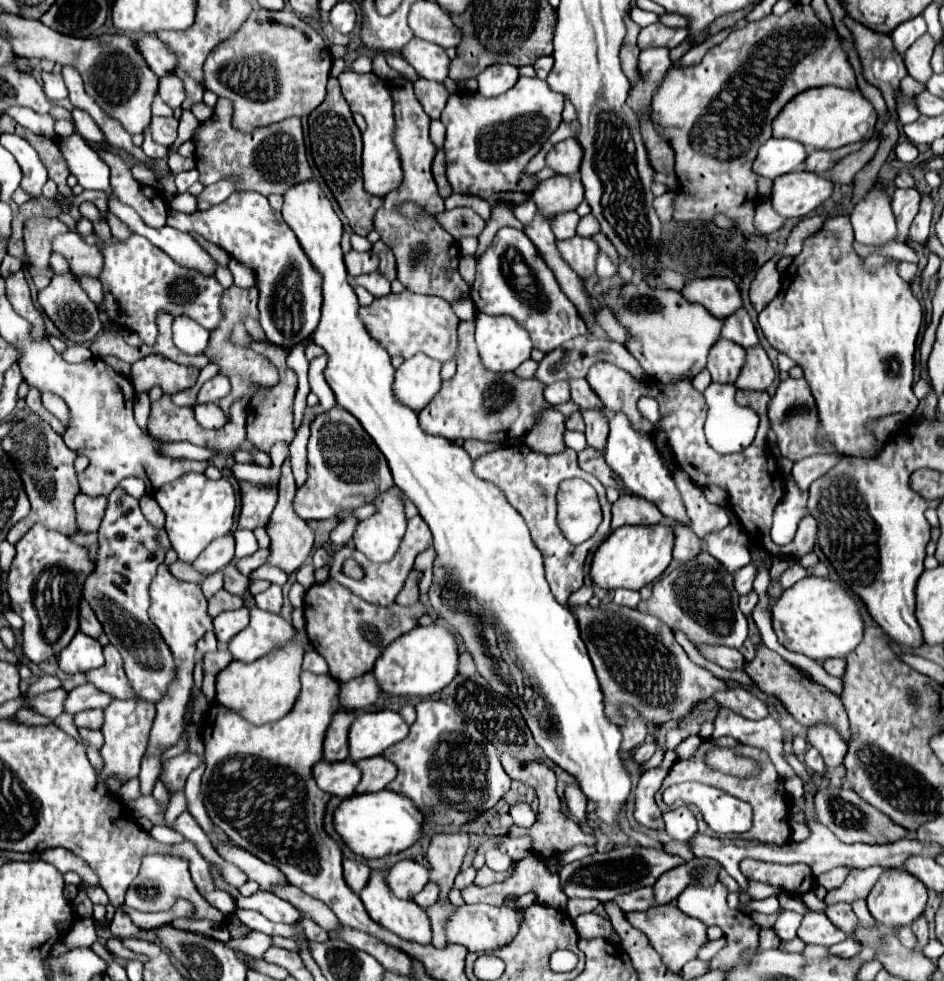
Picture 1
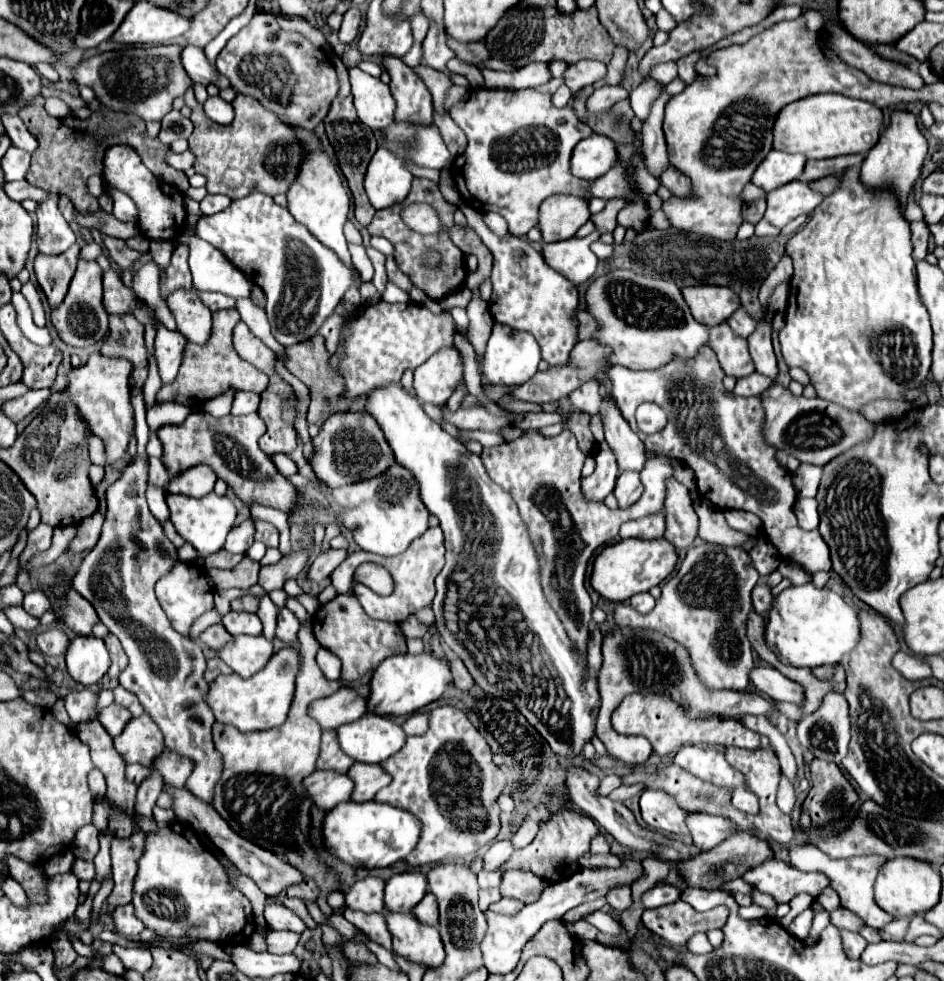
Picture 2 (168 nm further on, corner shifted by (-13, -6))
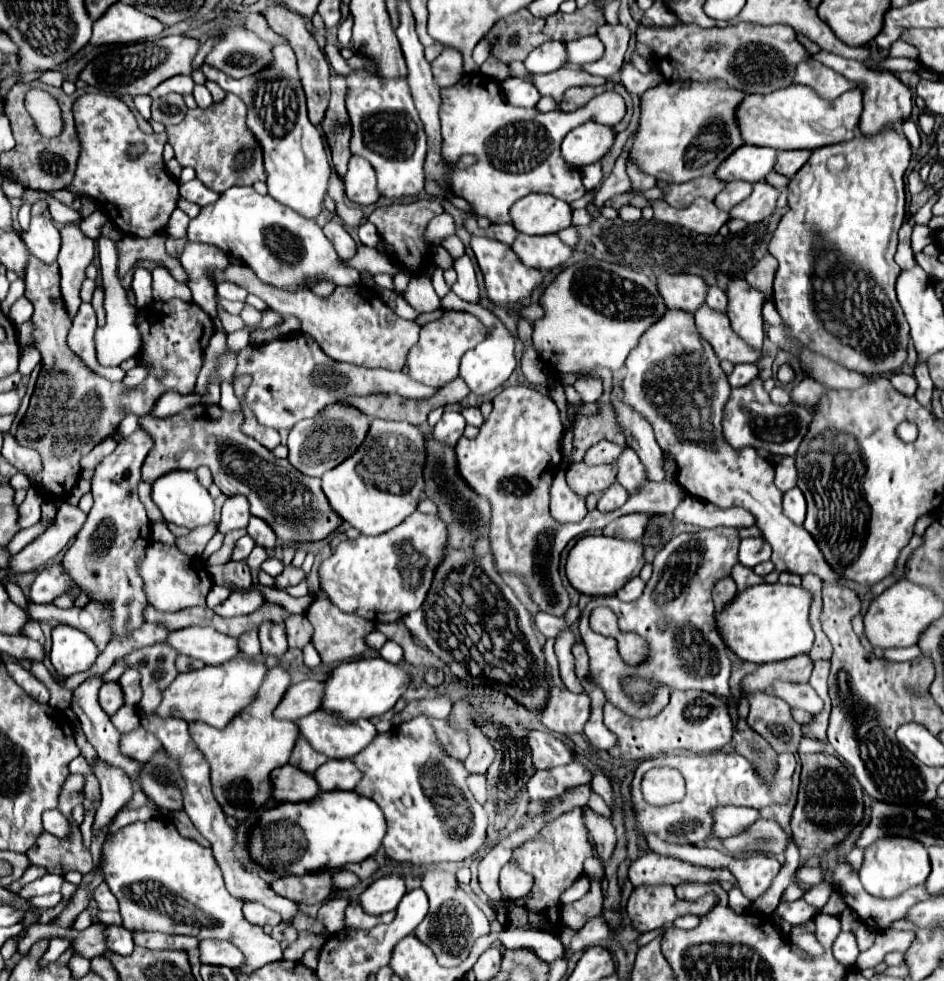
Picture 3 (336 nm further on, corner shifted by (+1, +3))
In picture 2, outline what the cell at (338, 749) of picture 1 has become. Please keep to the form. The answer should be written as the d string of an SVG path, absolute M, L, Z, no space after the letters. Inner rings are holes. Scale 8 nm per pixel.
M326 730L322 732L322 744L320 744L320 758L316 760L316 768L320 770L334 770L334 772L348 772L348 768L352 766L352 758L344 756L338 740L336 740L336 732L334 730Z

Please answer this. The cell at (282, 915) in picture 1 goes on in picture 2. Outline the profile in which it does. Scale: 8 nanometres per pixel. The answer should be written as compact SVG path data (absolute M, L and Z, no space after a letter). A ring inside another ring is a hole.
M266 904L264 918L266 918L270 930L292 930L298 934L306 930L304 922L282 904Z

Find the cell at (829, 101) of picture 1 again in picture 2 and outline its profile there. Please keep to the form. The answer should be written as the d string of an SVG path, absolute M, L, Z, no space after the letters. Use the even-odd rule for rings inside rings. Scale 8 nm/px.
M814 94L792 102L776 116L772 148L780 152L798 152L806 158L834 158L844 154L866 154L880 138L882 110L858 98L842 94Z

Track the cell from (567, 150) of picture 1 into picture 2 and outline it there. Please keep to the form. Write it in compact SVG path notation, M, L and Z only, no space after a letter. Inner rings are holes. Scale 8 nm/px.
M592 134L576 144L572 152L572 174L582 180L596 180L616 164L616 144L602 136Z

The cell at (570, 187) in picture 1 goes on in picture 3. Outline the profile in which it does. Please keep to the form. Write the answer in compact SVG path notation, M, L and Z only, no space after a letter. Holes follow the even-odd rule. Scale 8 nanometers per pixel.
M530 193L514 203L512 225L526 235L548 235L570 227L572 209L566 201L546 193Z

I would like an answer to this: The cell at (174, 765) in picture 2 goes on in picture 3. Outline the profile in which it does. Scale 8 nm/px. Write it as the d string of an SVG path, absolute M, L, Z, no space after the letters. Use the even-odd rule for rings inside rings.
M142 727L128 735L122 735L122 753L126 753L126 757L134 757L136 761L148 763L160 751L162 743L152 733L146 733Z

